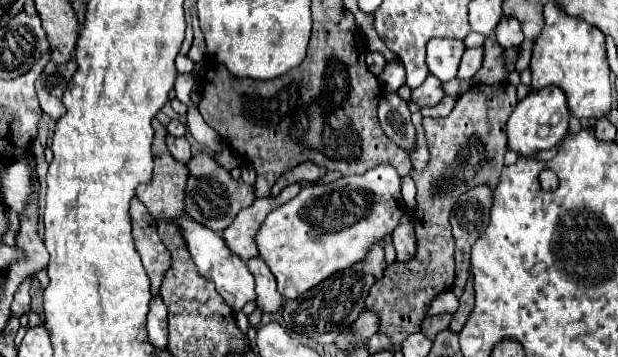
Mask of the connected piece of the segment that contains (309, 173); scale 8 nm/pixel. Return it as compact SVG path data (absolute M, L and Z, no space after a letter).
M304 162L304 164L288 170L288 172L284 174L284 178L286 178L286 182L290 182L290 184L292 184L292 182L318 182L320 178L324 178L326 172L328 172L328 170L324 170L322 166L316 166L316 164L312 164L312 162Z

